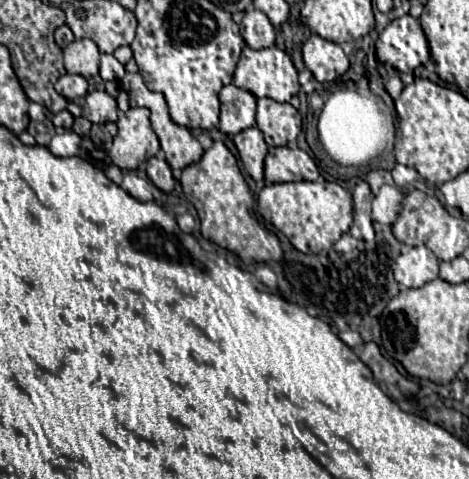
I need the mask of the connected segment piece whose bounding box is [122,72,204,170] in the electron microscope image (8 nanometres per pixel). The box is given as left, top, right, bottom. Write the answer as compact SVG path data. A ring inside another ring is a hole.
M134 72L134 74L126 74L126 80L122 82L124 86L126 86L126 90L128 90L128 94L130 94L130 104L132 106L144 106L144 108L148 108L150 112L152 112L152 116L150 116L150 120L152 120L152 130L156 132L156 136L158 136L158 140L160 140L160 146L162 146L162 150L164 150L164 154L166 154L166 162L170 164L170 168L186 168L188 164L192 164L192 162L198 162L200 160L200 156L202 156L202 152L204 152L204 148L198 144L198 140L190 134L190 130L188 128L184 128L184 126L178 126L176 122L172 122L172 118L170 118L170 114L168 114L168 104L166 104L166 100L164 100L164 96L160 94L160 92L152 92L152 90L148 90L146 88L146 84L144 84L144 80L142 80L142 76L138 74L138 72Z

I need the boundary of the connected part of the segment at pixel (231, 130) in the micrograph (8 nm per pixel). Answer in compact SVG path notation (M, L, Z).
M234 84L224 86L219 92L220 115L219 130L228 136L242 132L244 128L256 126L257 100L246 90Z

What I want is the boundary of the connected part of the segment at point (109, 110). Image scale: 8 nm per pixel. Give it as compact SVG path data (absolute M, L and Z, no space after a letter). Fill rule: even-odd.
M106 90L90 92L84 96L82 114L94 124L114 122L116 120L116 98L110 96Z

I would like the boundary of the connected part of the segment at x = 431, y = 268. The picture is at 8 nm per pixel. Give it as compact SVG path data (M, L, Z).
M426 246L410 248L394 260L394 278L406 288L420 288L438 278L438 258Z

